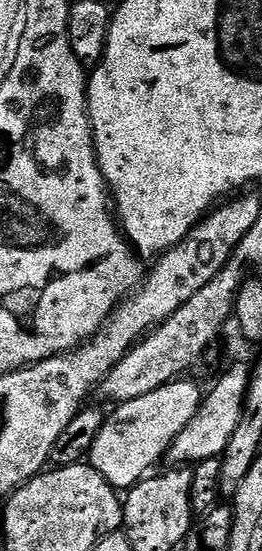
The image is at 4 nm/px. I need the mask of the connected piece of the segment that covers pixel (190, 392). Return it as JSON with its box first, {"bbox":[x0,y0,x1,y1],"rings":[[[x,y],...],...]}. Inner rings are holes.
{"bbox":[87,378,203,490],"rings":[[[178,378],[169,384],[159,386],[159,390],[151,390],[151,394],[143,394],[143,398],[131,398],[131,402],[116,405],[112,409],[113,413],[110,411],[106,415],[105,425],[99,430],[99,438],[95,438],[95,442],[91,446],[87,457],[88,463],[92,464],[95,470],[99,470],[99,474],[103,474],[103,478],[107,478],[107,482],[112,488],[118,490],[133,488],[158,467],[156,464],[160,460],[166,459],[171,442],[175,442],[175,438],[179,438],[179,434],[183,434],[187,422],[191,422],[191,418],[195,418],[202,399],[203,392],[200,392],[189,381],[189,378]]]}

